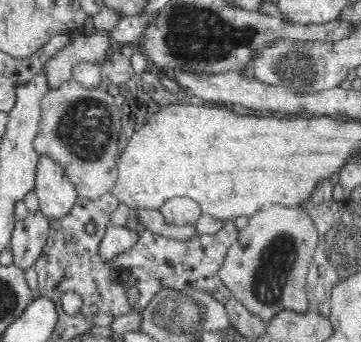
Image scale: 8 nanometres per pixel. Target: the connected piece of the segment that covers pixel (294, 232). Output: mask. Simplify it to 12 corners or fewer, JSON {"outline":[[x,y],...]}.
{"outline":[[270,204],[217,274],[266,323],[310,307],[317,226]]}

